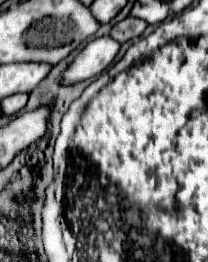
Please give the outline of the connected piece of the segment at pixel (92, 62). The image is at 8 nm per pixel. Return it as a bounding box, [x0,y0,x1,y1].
[63,37,121,85]

